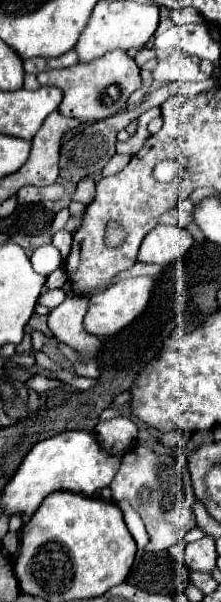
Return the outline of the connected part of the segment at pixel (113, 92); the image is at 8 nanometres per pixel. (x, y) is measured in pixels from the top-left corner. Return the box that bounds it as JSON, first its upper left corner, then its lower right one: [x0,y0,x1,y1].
[38,51,140,123]

